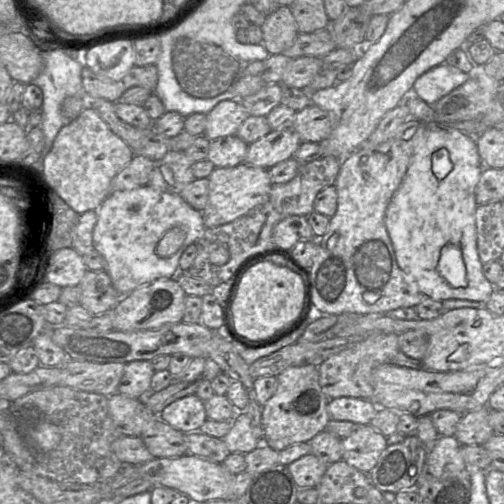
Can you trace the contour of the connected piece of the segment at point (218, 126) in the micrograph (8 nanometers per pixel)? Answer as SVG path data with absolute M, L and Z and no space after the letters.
M223 100L207 113L204 135L210 140L236 135L237 129L247 118L248 113L240 100Z

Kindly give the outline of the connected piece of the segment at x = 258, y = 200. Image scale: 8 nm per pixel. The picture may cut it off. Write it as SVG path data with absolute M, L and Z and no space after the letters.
M245 162L234 167L215 167L208 180L208 202L202 211L206 228L229 223L247 214L264 202L273 186L268 169L251 166Z

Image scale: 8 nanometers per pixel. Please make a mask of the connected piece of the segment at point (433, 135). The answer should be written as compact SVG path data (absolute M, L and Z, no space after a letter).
M426 126L422 144L385 216L399 267L433 300L487 302L495 285L483 273L477 246L476 187L484 169L475 137L454 128Z

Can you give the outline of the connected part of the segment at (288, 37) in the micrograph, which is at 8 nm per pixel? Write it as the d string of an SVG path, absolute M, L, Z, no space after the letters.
M279 6L266 16L265 22L260 27L263 33L262 44L270 55L283 53L299 34L289 6Z

